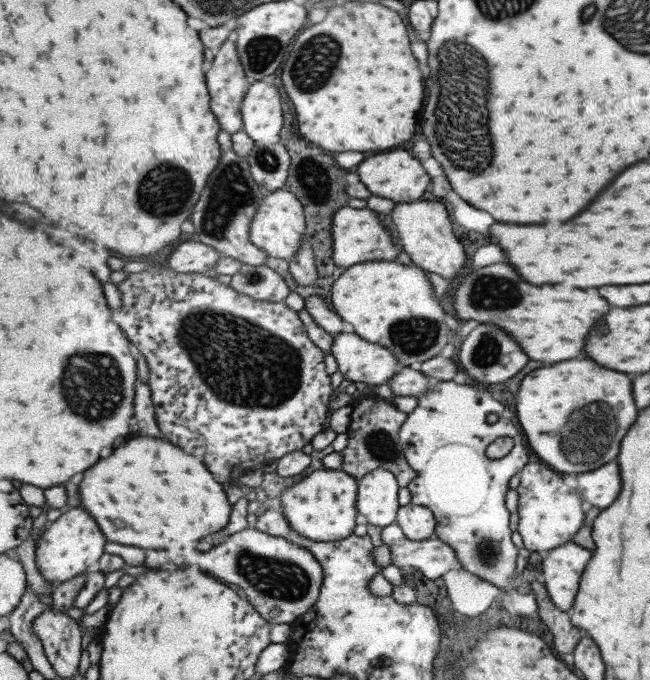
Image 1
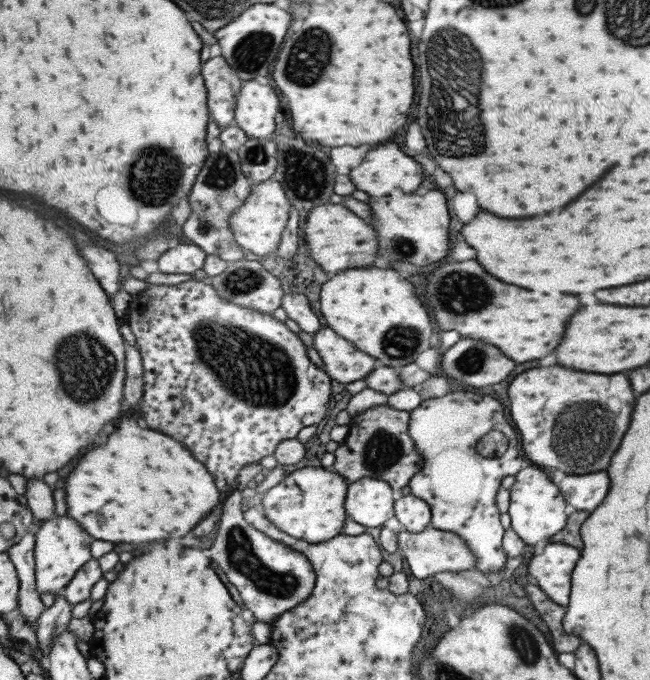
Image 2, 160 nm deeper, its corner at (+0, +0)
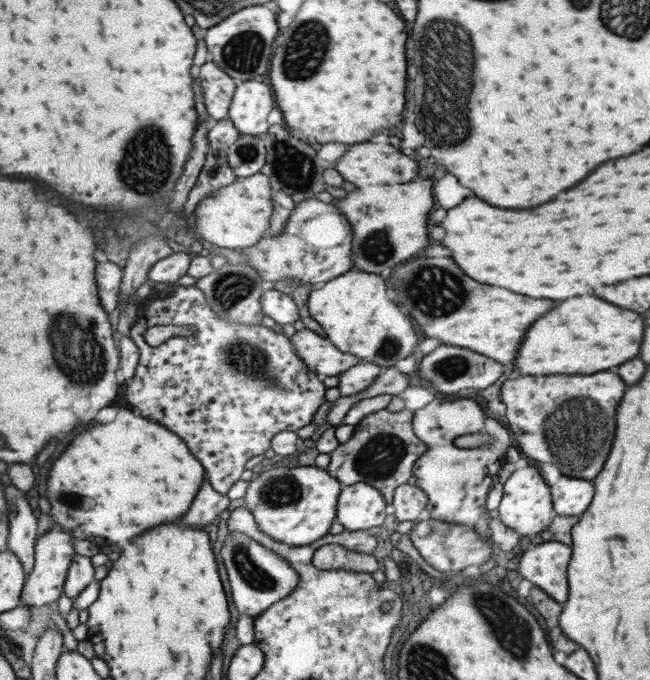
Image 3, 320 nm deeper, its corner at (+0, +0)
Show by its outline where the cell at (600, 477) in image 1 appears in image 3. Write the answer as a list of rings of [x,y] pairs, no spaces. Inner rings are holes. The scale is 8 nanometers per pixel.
[[[561,475],[548,487],[555,517],[579,517],[593,498],[590,480]]]

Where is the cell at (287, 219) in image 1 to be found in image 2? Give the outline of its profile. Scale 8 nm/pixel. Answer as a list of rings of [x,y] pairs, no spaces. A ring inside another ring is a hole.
[[[272,177],[257,184],[252,183],[245,202],[228,216],[228,226],[233,240],[245,252],[249,251],[259,256],[275,253],[290,208],[283,189]]]

